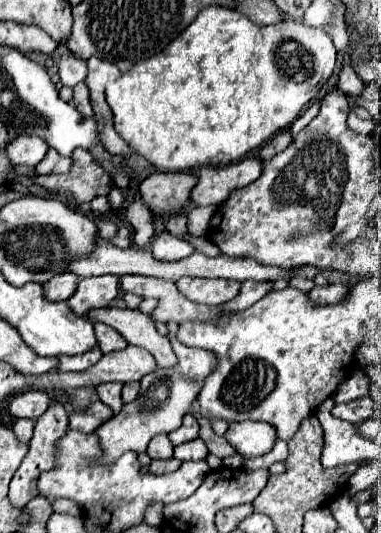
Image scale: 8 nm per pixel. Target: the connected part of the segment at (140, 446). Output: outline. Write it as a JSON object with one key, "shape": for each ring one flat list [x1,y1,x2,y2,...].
{"shape":[[173,322,167,323,169,330,169,338,171,338,171,346,179,358,179,366,175,368,161,368,161,370,155,370,153,374,147,374,143,380,141,380,141,390,139,390,139,396,125,404,123,410,109,418,107,422,103,422,95,434,99,438,99,446,101,446,101,458,99,462,101,464,111,464,115,462,121,454,133,450,137,454,145,452,147,450,147,444,153,436,157,434,169,434,173,430,177,430,177,426,181,426,181,418,185,412,189,412,189,408,193,406,199,390,201,390,201,384,203,384,203,378,213,372,217,360,215,360,215,354,209,352,209,350,201,350,201,348,189,348,189,346,183,346,181,342,177,342,173,338,178,330,178,325]]}

